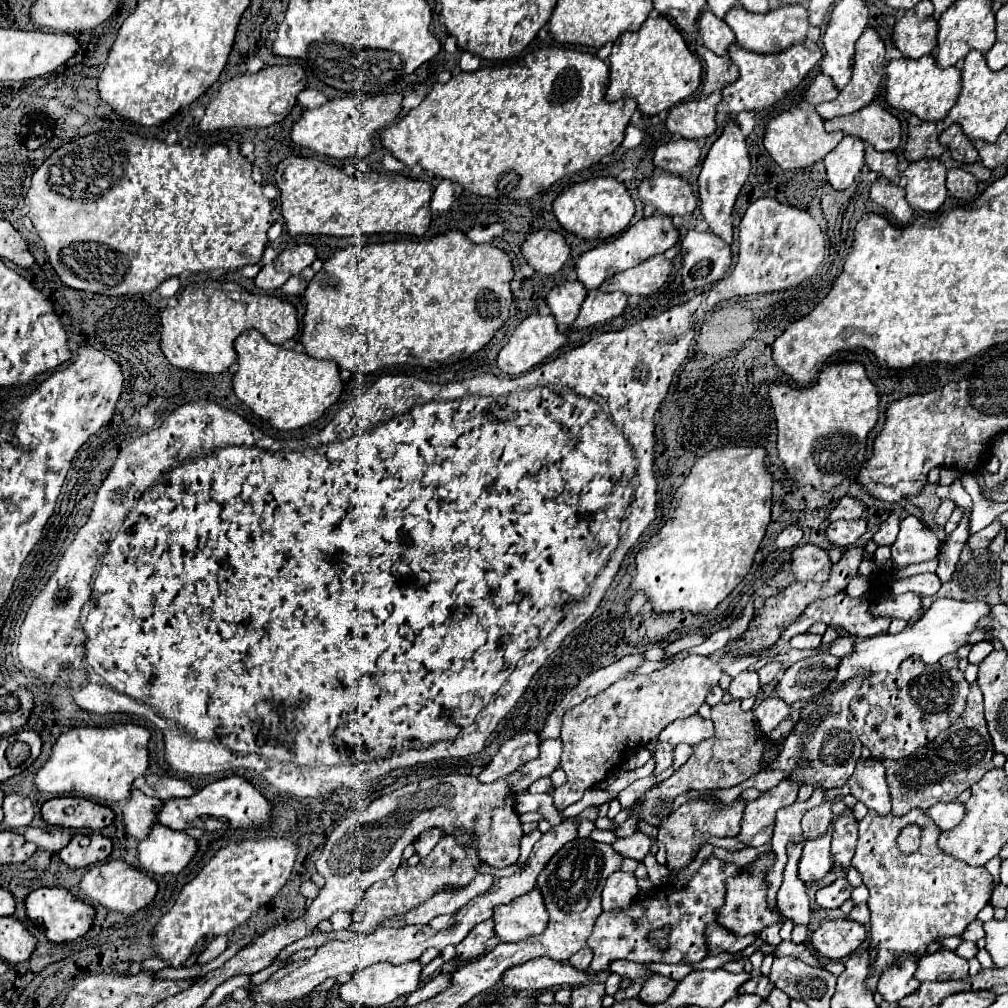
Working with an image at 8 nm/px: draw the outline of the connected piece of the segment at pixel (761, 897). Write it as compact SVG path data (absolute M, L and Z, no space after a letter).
M765 852L757 860L753 860L749 866L745 866L737 876L731 876L729 880L725 880L725 888L727 888L725 904L717 912L719 926L727 928L727 932L733 932L735 936L749 936L749 934L759 936L763 928L781 924L785 920L779 908L769 908L769 902L767 902L767 890L769 890L767 874L773 864L775 864L775 854Z

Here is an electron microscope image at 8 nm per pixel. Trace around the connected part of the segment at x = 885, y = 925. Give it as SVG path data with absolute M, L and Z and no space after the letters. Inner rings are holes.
M869 810L867 816L859 820L859 840L851 866L859 870L863 884L871 892L867 900L871 910L869 950L875 950L875 958L871 960L871 972L865 978L865 986L873 994L877 992L881 972L909 956L925 956L927 946L937 938L961 936L965 928L977 920L979 910L991 900L995 890L993 876L985 868L973 868L943 854L937 848L939 834L941 830L937 830L925 810L909 810L905 816L877 816L877 812ZM911 822L921 824L923 828L921 848L903 856L897 850L895 838L899 830Z

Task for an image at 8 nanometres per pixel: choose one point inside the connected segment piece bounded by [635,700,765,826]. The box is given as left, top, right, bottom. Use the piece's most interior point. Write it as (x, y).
(731, 756)

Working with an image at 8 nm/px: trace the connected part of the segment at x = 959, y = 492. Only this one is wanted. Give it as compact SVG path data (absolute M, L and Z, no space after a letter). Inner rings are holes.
M957 478L953 484L949 486L938 485L936 489L936 494L940 499L951 498L955 504L963 506L965 510L971 510L971 496L965 492L963 484L961 484L961 478Z

